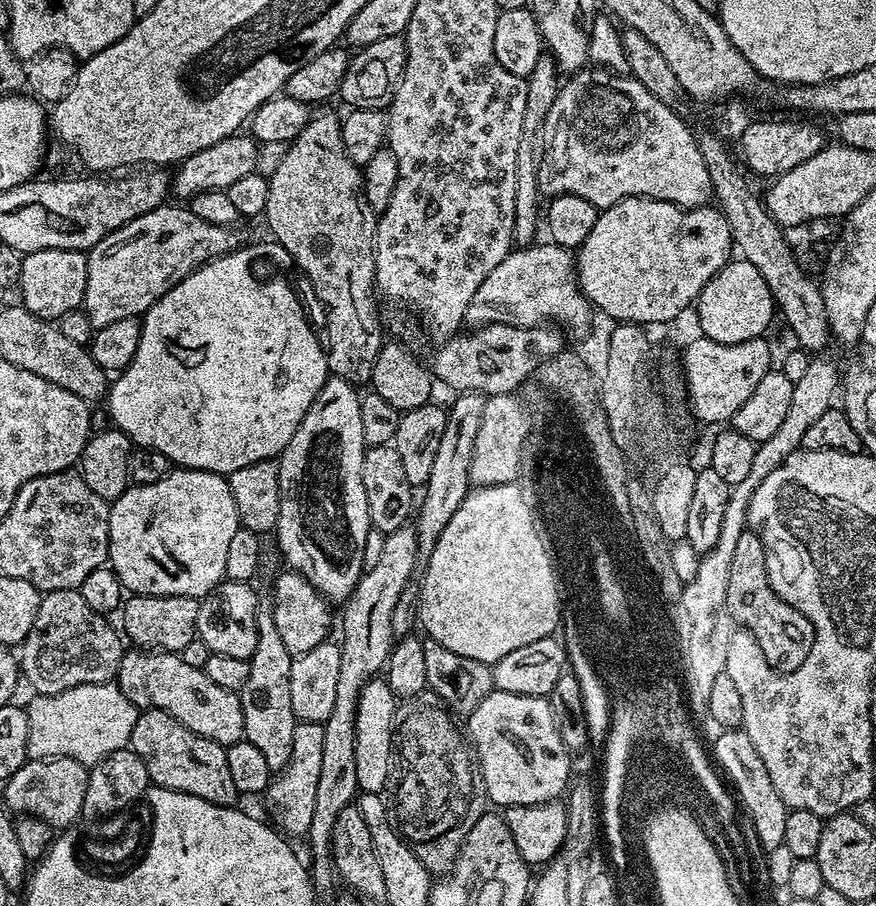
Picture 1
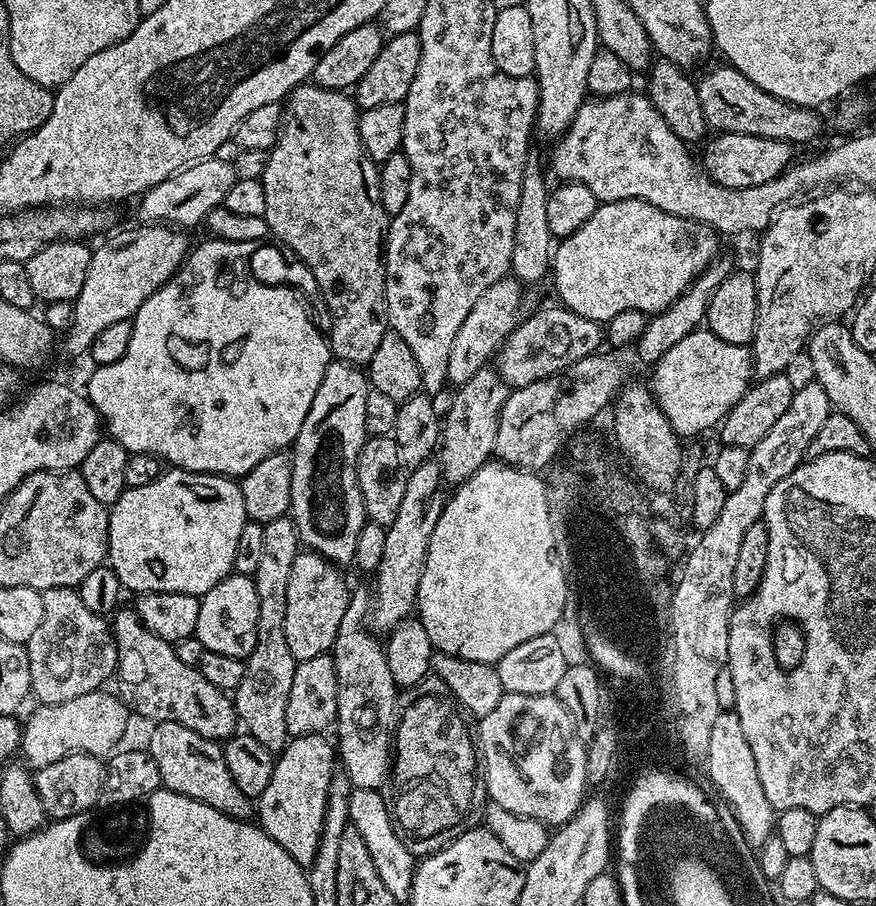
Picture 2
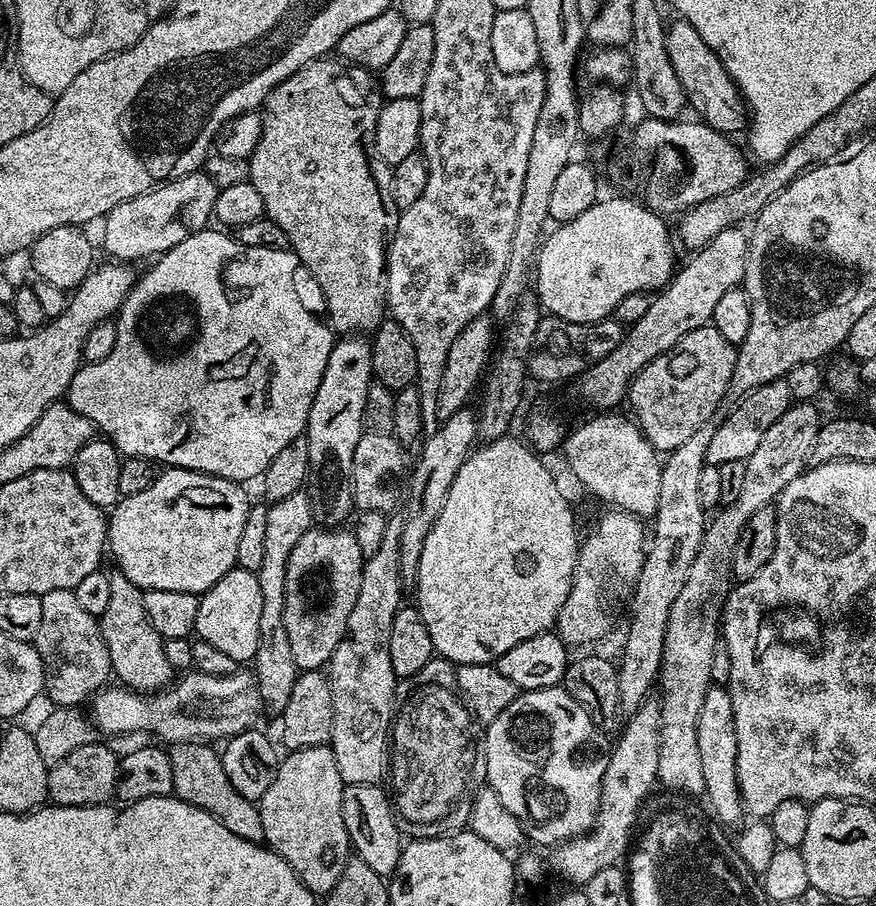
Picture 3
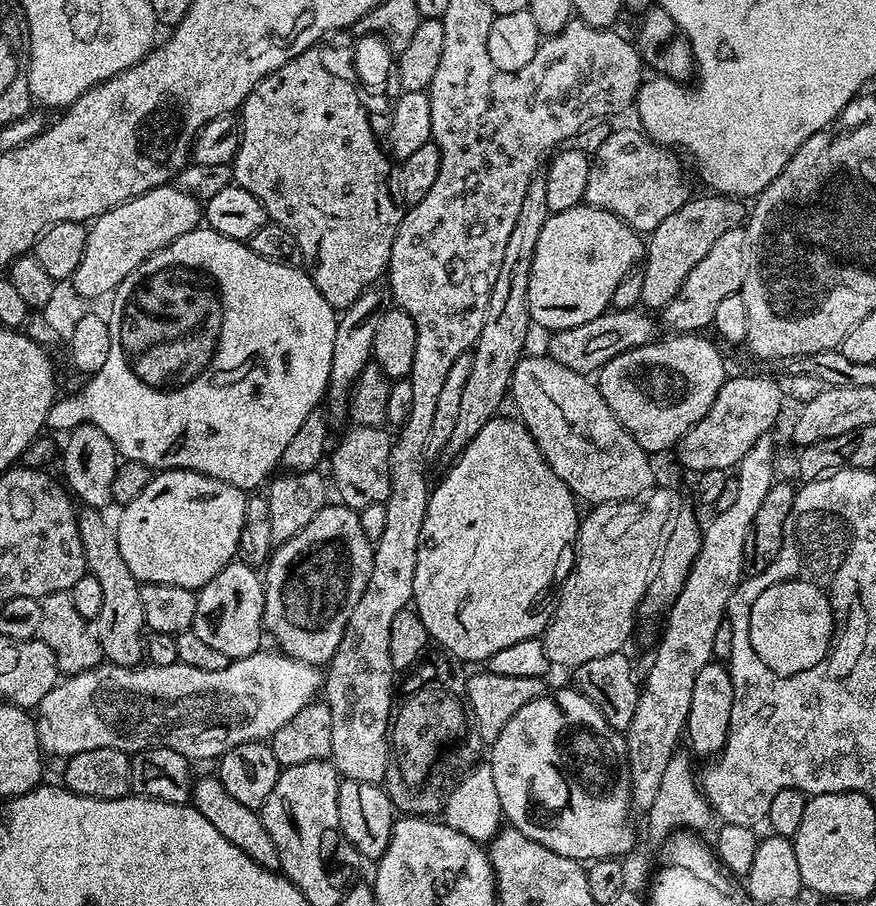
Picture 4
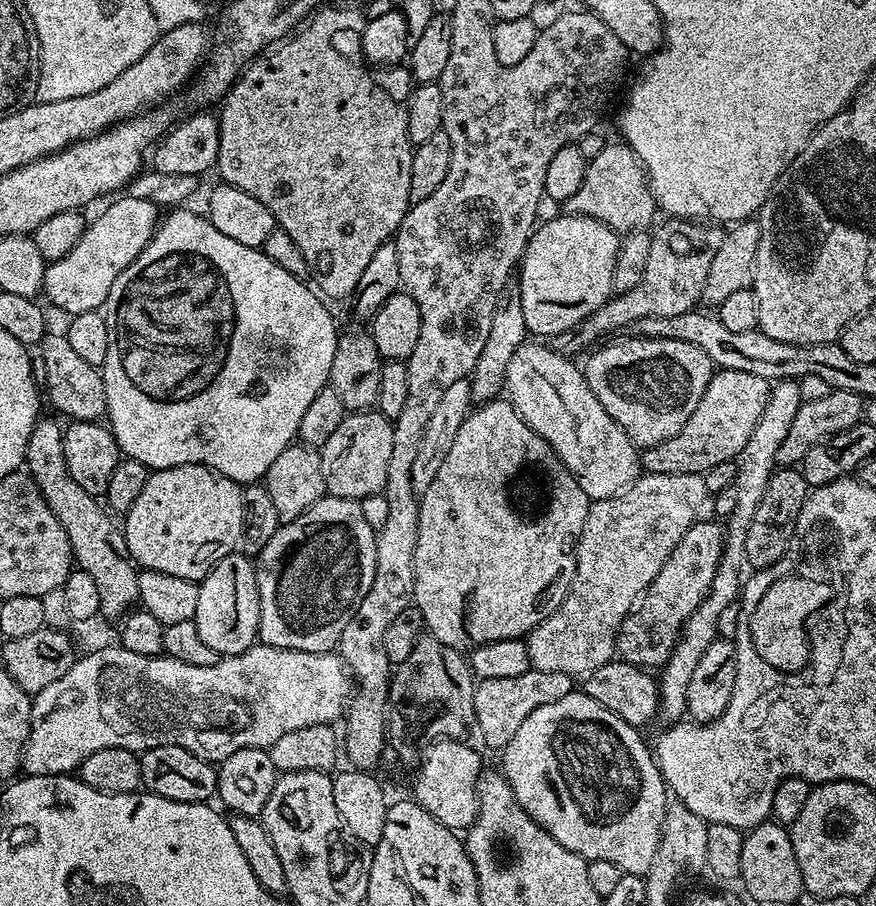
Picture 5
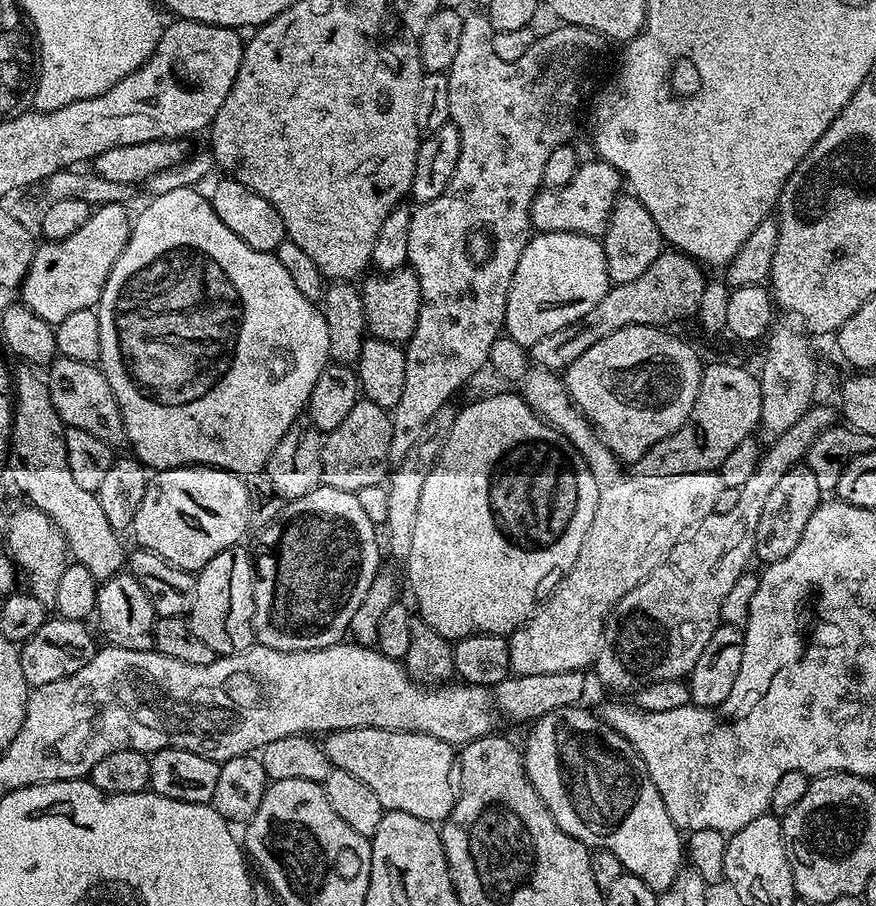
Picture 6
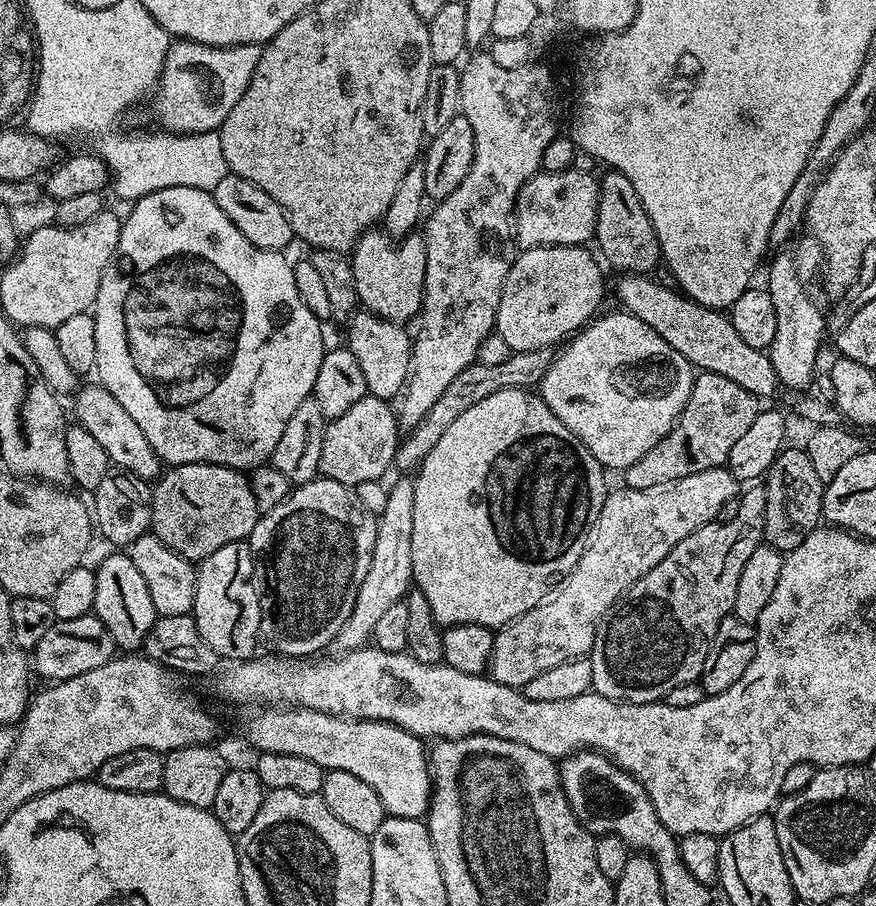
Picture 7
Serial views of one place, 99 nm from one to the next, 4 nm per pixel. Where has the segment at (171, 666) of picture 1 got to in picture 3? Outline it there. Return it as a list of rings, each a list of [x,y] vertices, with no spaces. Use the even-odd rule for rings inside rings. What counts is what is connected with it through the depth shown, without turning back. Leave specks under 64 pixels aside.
[[[118,570],[108,572],[110,580],[110,602],[106,610],[98,617],[102,638],[110,650],[110,662],[112,663],[112,676],[123,687],[131,688],[133,692],[151,694],[167,688],[174,680],[174,669],[170,661],[166,659],[164,649],[165,639],[159,636],[150,626],[150,618],[146,618],[146,606],[144,605],[144,592],[126,574]]]

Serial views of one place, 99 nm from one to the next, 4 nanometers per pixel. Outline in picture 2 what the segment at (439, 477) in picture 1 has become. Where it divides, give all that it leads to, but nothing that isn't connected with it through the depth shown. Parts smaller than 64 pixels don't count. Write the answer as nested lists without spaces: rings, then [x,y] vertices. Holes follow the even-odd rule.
[[[485,366],[470,382],[455,389],[456,397],[442,416],[438,459],[445,481],[452,486],[464,484],[478,469],[493,459],[498,438],[498,418],[506,406],[509,386],[495,367]]]

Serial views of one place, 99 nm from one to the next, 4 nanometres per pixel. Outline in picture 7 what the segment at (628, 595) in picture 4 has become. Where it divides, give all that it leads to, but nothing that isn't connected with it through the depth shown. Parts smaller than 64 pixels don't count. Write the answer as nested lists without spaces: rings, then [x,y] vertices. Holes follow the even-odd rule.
[[[727,467],[702,470],[698,474],[690,474],[690,478],[678,478],[674,482],[662,482],[658,486],[650,486],[650,490],[634,490],[620,486],[617,492],[609,491],[602,502],[602,510],[598,510],[598,518],[594,518],[594,526],[586,534],[586,546],[582,546],[582,554],[578,562],[563,578],[549,588],[546,598],[538,602],[518,619],[510,621],[495,633],[496,641],[492,651],[490,675],[493,680],[502,682],[502,686],[523,689],[545,670],[551,670],[562,662],[570,662],[579,656],[588,656],[594,646],[596,631],[604,615],[608,613],[624,591],[642,574],[654,570],[658,562],[682,542],[690,534],[694,534],[703,524],[716,520],[718,510],[722,510],[722,502],[737,499],[738,481],[730,475]]]

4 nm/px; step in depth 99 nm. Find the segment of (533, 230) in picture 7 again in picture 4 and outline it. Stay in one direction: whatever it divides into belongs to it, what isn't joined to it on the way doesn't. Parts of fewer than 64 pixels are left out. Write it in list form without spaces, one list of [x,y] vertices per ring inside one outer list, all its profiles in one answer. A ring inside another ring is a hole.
[[[633,128],[609,131],[606,142],[602,142],[602,146],[598,146],[598,150],[591,153],[590,178],[586,182],[584,198],[593,208],[601,208],[614,214],[619,220],[624,220],[635,232],[651,234],[658,222],[662,222],[662,218],[670,218],[670,214],[674,214],[674,210],[681,208],[690,198],[688,180],[684,177],[683,166],[680,165],[681,157],[675,151],[656,143],[643,131]]]

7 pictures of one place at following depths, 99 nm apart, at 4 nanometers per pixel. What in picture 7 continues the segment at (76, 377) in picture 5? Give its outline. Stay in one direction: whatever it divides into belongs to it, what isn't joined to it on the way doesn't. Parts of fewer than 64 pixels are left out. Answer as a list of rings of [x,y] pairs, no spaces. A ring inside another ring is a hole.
[[[91,382],[85,386],[77,387],[74,395],[71,397],[72,408],[70,404],[70,412],[74,415],[75,423],[81,424],[89,434],[98,441],[102,450],[106,450],[109,461],[117,469],[134,474],[138,478],[152,482],[161,475],[162,461],[154,450],[154,446],[150,446],[150,442],[146,442],[146,434],[142,434],[142,429],[138,426],[138,422],[134,422],[134,418],[130,418],[130,414],[126,414],[126,409],[119,404],[118,398],[114,398],[114,394],[110,394],[110,390],[106,390],[99,382]]]

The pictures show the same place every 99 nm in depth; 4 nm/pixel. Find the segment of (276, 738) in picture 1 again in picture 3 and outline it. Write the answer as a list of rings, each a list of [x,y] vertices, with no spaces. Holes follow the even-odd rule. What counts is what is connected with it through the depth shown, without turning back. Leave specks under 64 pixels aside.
[[[301,490],[290,494],[290,498],[274,500],[268,504],[266,535],[262,537],[262,566],[258,573],[262,586],[262,619],[258,625],[254,675],[256,686],[260,689],[261,705],[276,712],[275,714],[283,713],[286,702],[290,702],[290,690],[294,690],[298,675],[294,654],[290,654],[290,638],[286,638],[284,621],[286,562],[290,562],[290,554],[294,554],[294,546],[298,546],[302,534],[306,534],[313,526],[312,507],[307,491]]]

